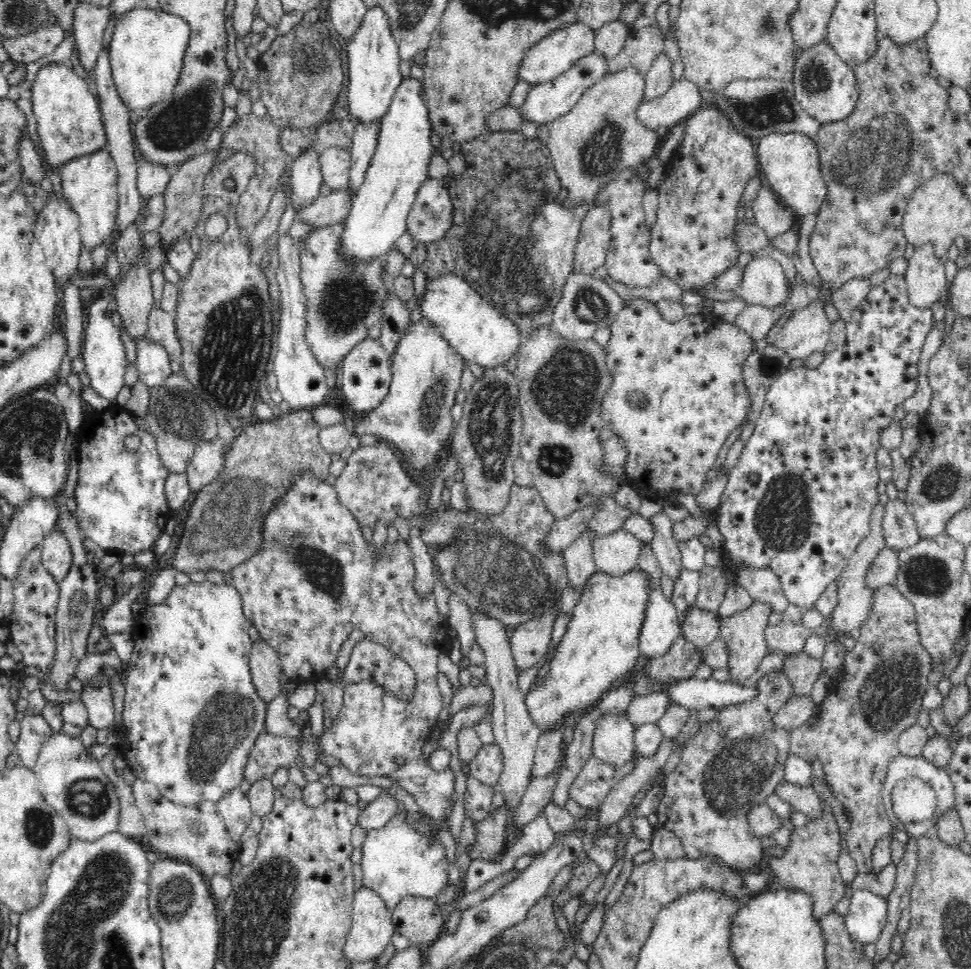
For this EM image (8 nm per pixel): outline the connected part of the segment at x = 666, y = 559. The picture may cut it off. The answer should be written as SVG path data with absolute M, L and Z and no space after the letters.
M662 510L650 518L650 523L655 528L654 537L650 543L651 551L659 561L663 574L670 575L674 581L678 578L678 570L682 567L679 542L675 538L672 528L674 522Z

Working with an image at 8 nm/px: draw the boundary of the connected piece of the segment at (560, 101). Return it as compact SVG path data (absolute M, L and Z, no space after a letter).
M596 53L582 57L573 65L573 68L557 76L554 80L529 88L528 96L525 97L523 104L517 108L517 114L520 114L521 122L530 121L536 126L554 123L559 116L566 114L580 100L580 97L588 88L596 84L608 72L607 60L602 59Z

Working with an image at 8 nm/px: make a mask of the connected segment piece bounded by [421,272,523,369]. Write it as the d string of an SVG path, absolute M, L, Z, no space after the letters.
M452 272L438 273L428 280L425 290L421 302L422 318L463 360L476 363L484 369L505 363L519 351L523 338L518 327L500 314L490 300L476 292L463 277Z

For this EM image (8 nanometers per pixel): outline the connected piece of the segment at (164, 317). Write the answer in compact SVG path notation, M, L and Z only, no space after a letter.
M152 309L148 319L148 339L162 344L168 351L170 362L179 361L182 345L176 336L175 313L163 309Z

